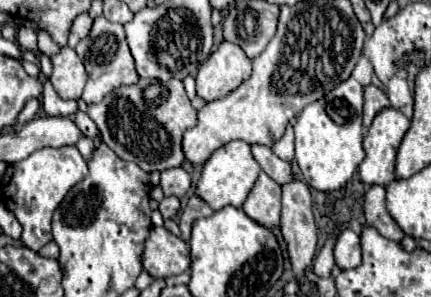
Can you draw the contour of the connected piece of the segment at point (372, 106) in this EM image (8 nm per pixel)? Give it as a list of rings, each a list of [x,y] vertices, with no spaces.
[[[368,85],[364,89],[364,129],[370,127],[374,115],[378,111],[382,111],[384,107],[390,107],[386,93],[382,89],[378,89],[376,85]]]

